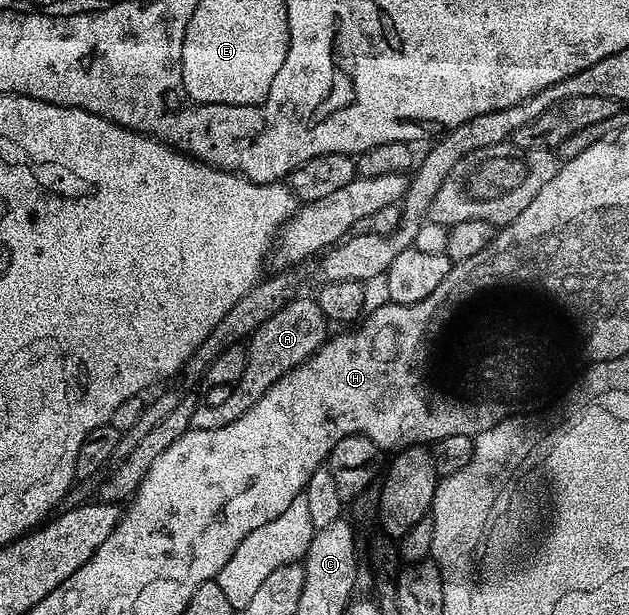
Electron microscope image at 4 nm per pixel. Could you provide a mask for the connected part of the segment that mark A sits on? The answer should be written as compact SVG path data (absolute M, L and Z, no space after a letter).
M294 298L288 304L284 304L249 337L245 350L247 366L243 369L243 378L239 378L239 382L228 389L229 397L218 404L198 403L195 414L191 414L189 427L195 430L219 430L219 426L227 426L235 422L235 418L247 414L247 410L251 410L251 406L255 406L255 402L259 402L259 398L263 398L263 394L267 394L267 390L275 382L279 382L283 374L287 374L292 368L298 368L308 356L312 356L325 343L327 339L325 327L327 321L319 310L316 299Z

